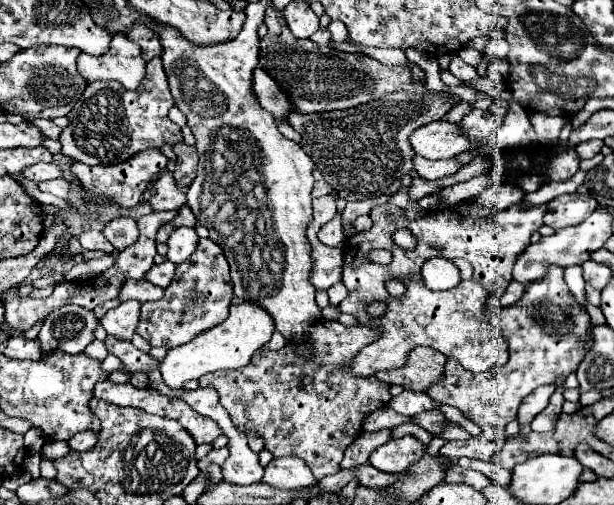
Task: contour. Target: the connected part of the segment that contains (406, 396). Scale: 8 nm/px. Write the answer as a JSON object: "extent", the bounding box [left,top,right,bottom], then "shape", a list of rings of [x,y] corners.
{"extent":[390,391,438,415],"shape":[[[402,391],[398,397],[392,397],[390,401],[390,407],[396,411],[396,413],[402,413],[402,415],[420,415],[424,411],[430,411],[434,407],[438,407],[438,403],[432,403],[432,399],[426,395],[426,393],[420,393],[420,391]]]}

